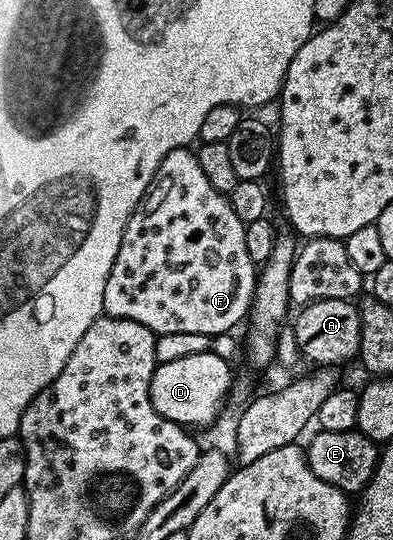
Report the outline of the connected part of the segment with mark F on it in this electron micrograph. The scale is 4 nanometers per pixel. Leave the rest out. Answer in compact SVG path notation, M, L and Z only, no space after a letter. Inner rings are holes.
M185 148L170 152L162 160L162 164L156 173L156 179L152 181L148 193L144 195L144 201L132 213L126 224L122 244L118 248L118 256L114 260L114 268L106 280L103 313L109 318L125 318L126 320L134 320L138 324L146 324L146 328L150 328L158 336L170 332L198 332L199 334L213 336L235 331L235 326L243 318L245 321L249 317L258 273L257 263L252 262L250 255L246 252L245 225L242 220L238 220L238 216L234 216L234 208L230 208L227 197L219 194L214 188L214 184L210 184L210 180L206 180L206 175L202 173L202 167L198 164L196 155L191 149Z

